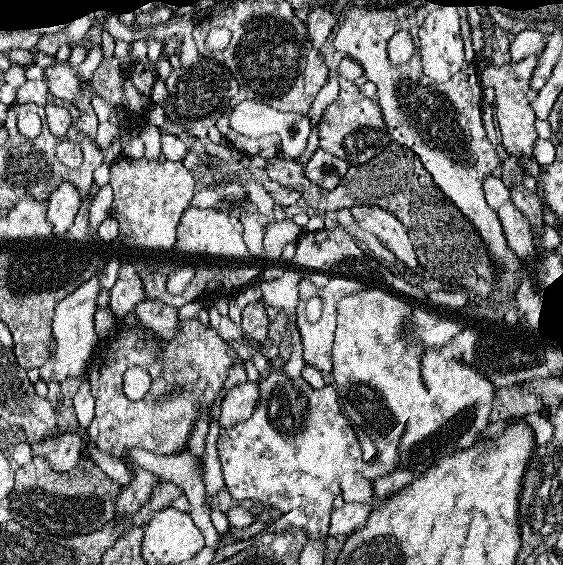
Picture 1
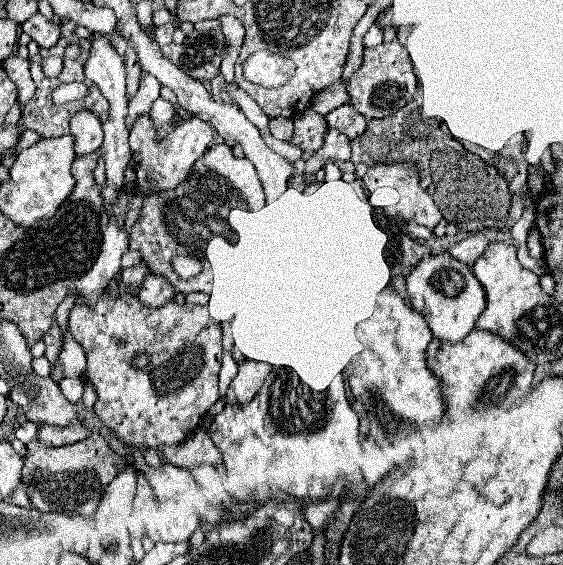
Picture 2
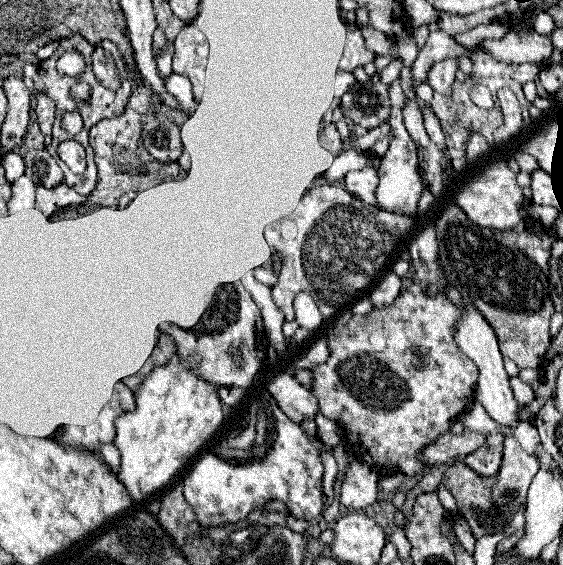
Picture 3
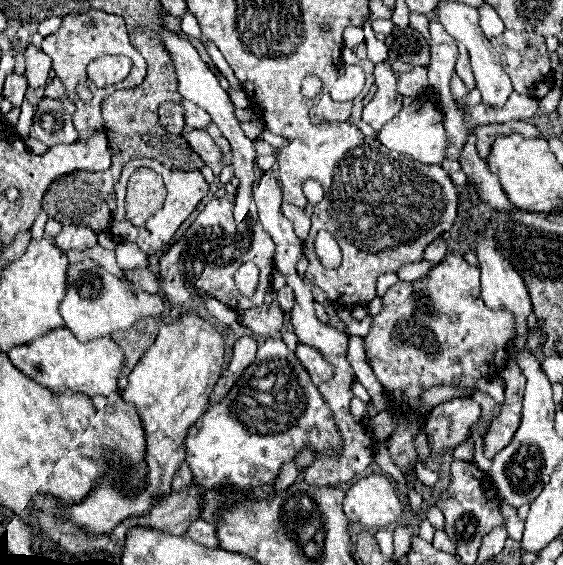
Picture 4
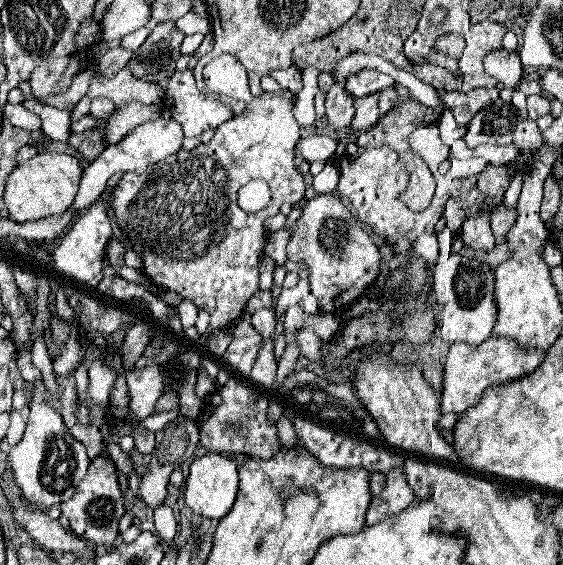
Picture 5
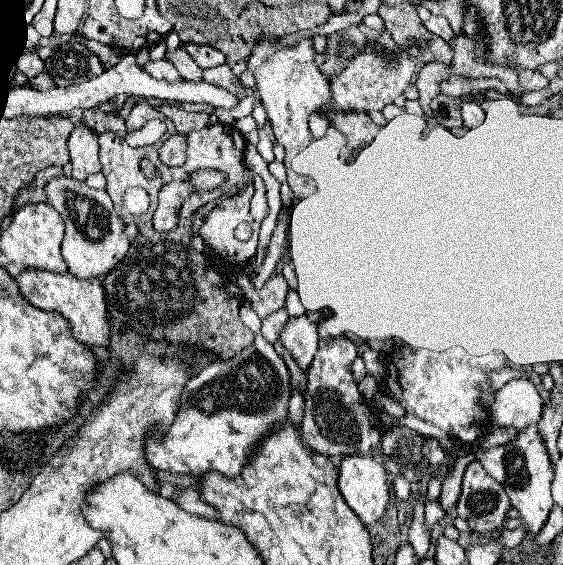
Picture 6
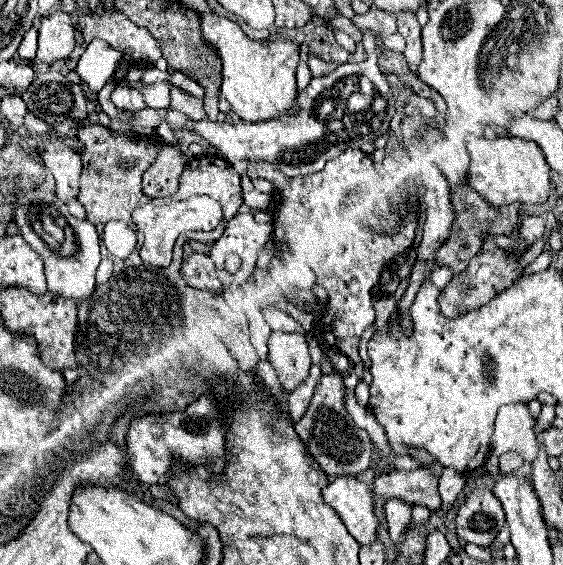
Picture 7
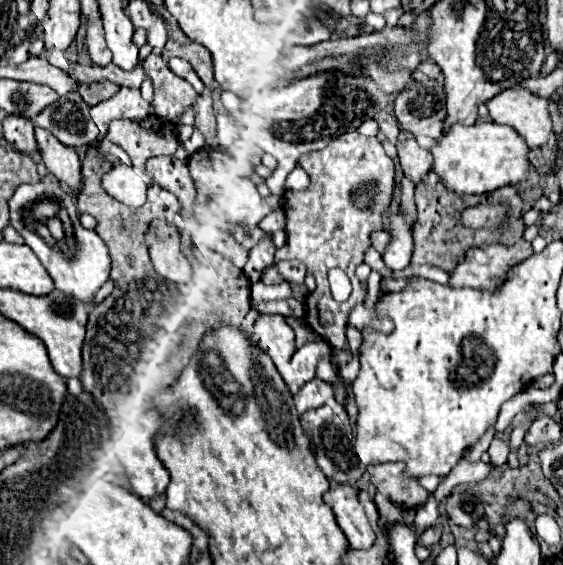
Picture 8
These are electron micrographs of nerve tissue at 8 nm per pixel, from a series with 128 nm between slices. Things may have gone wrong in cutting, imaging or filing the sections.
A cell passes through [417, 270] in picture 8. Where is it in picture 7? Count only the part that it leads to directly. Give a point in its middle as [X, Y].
[440, 278]

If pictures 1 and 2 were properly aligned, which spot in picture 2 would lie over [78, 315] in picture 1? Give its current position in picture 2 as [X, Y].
[84, 301]

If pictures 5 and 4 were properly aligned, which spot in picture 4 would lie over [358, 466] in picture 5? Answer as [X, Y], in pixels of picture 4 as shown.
[221, 486]

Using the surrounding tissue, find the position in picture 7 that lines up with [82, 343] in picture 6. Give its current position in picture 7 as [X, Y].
[66, 377]

